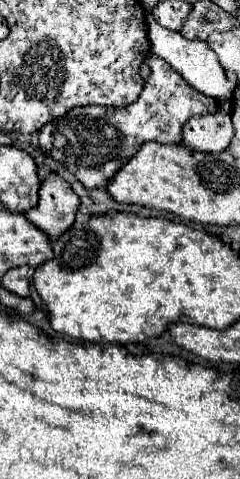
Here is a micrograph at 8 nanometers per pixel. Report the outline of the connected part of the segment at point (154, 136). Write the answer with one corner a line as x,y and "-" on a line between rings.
150,53
148,65
150,77
146,79
140,97
128,107
110,109
110,117
94,107
72,109
38,131
40,147
48,151
54,161
62,163
84,187
104,187
110,177
130,161
142,143
180,143
182,127
190,117
218,111
218,101
214,97
192,89
164,59

